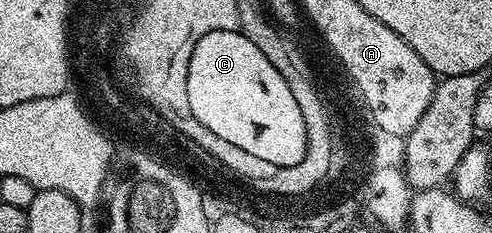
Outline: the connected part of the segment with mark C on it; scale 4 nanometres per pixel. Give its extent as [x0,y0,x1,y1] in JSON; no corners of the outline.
[185,30,306,165]

